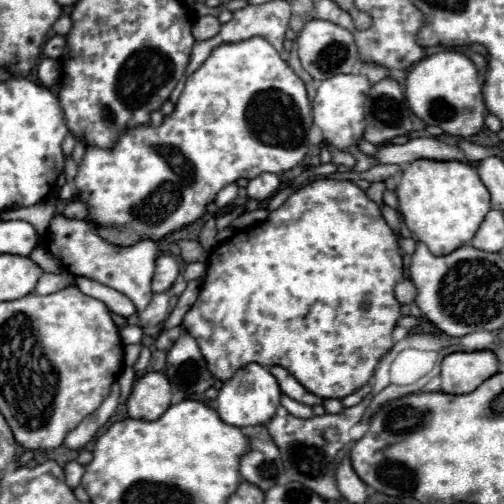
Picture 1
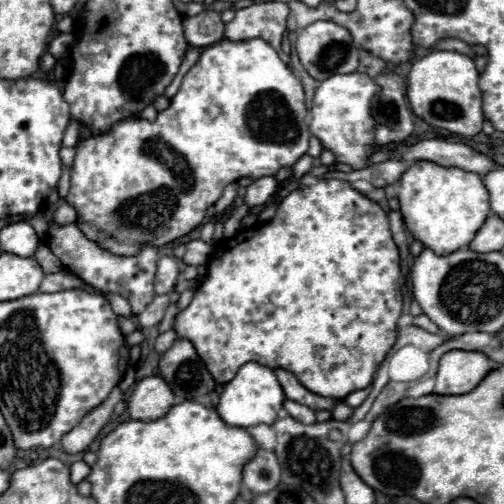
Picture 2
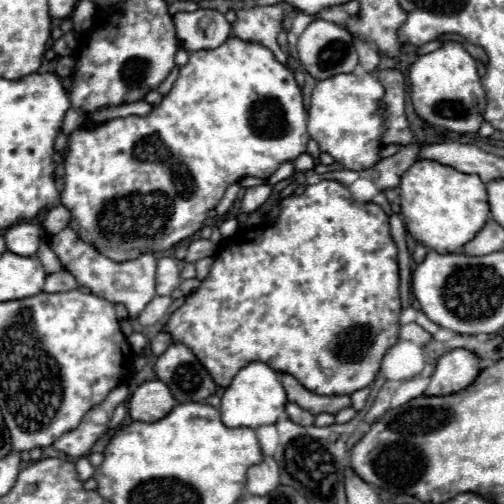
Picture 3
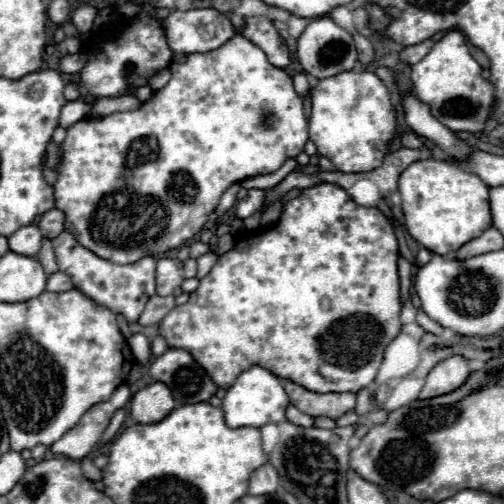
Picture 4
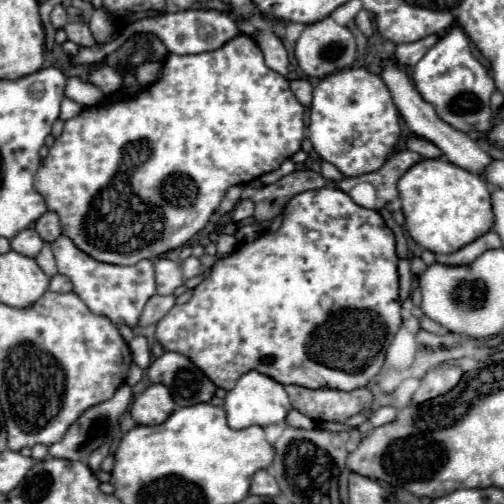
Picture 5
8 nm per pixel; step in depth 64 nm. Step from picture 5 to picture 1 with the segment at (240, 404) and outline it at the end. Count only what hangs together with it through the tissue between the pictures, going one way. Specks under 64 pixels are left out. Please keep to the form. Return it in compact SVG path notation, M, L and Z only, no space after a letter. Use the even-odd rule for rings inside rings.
M246 364L228 382L222 384L220 394L216 398L216 412L226 424L232 424L238 428L266 424L274 416L280 404L280 396L282 392L278 388L278 382L268 368L260 364Z

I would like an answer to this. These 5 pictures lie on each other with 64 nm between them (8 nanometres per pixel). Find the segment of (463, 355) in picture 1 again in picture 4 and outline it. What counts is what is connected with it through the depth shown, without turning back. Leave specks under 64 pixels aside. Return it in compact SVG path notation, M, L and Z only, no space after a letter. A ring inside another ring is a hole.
M454 354L432 368L432 372L426 376L426 384L420 392L420 398L434 398L454 392L468 380L470 374L472 370L468 366L468 360L460 354Z

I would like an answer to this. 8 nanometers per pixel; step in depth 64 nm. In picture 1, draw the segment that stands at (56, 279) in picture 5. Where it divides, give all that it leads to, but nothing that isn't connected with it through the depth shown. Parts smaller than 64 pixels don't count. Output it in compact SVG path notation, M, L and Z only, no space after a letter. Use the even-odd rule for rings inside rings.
M44 272L44 274L40 276L34 292L36 292L36 294L54 294L54 292L70 286L72 280L74 280L74 278L72 278L68 272L62 272L62 274L46 274L46 272Z

